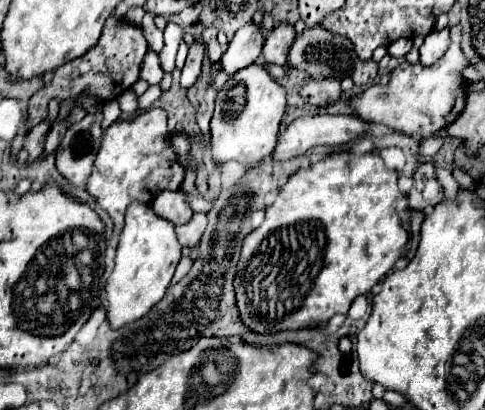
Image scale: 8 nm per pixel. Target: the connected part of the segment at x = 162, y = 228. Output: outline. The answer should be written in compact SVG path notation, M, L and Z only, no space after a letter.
M133 202L133 206L129 206L125 228L117 246L115 268L105 286L107 318L113 328L139 320L165 296L165 290L171 284L175 268L181 260L181 248L183 246L177 240L173 222L157 216L151 204L145 206L145 202Z

